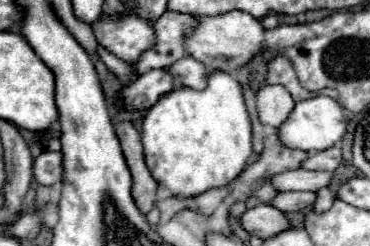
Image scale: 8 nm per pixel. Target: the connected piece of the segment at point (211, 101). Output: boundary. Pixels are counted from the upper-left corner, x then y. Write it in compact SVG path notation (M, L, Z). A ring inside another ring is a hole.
M215 70L209 72L203 90L183 86L163 94L143 116L141 142L153 178L165 184L173 196L187 198L227 186L253 154L251 120L239 80L231 72Z

